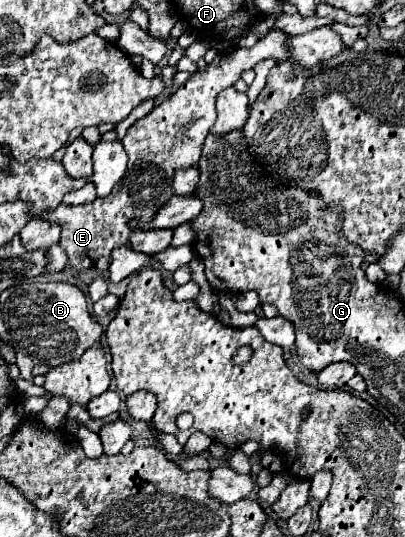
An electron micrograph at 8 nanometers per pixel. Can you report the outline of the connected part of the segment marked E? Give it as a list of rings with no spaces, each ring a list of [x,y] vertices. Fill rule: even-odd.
[[[270,32],[248,50],[230,48],[220,52],[204,72],[196,72],[184,86],[176,90],[176,94],[162,100],[142,120],[134,122],[128,128],[122,140],[122,146],[128,154],[128,172],[114,186],[112,194],[108,194],[106,198],[96,198],[90,204],[82,204],[82,206],[60,204],[50,212],[38,214],[40,220],[54,222],[62,228],[60,246],[68,254],[70,260],[68,264],[74,270],[84,272],[92,268],[98,258],[102,256],[110,258],[114,248],[126,246],[134,232],[142,232],[154,220],[156,212],[174,196],[172,190],[174,172],[190,166],[198,166],[204,140],[216,120],[214,102],[218,92],[232,86],[244,70],[254,68],[260,60],[286,58],[286,50],[282,48],[284,42],[286,36],[282,36],[280,32]],[[130,222],[136,222],[136,226],[132,228]]]

